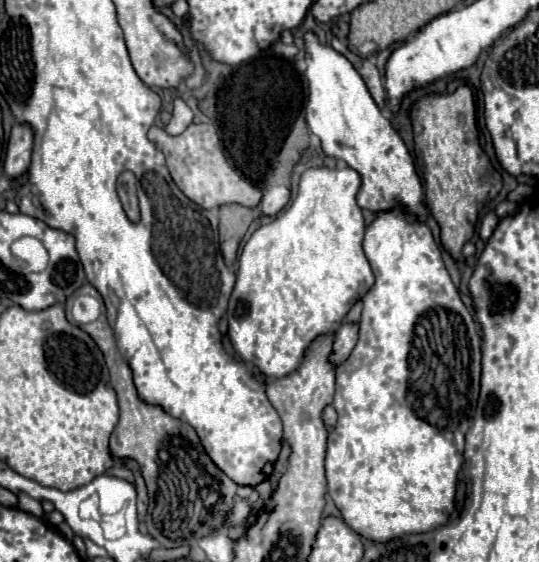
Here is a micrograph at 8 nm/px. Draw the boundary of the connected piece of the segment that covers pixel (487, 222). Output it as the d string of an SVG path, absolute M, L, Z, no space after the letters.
M488 210L486 216L482 218L480 222L480 238L486 242L486 236L490 236L490 232L494 230L494 224L498 224L498 218L496 218L496 212L494 210Z

